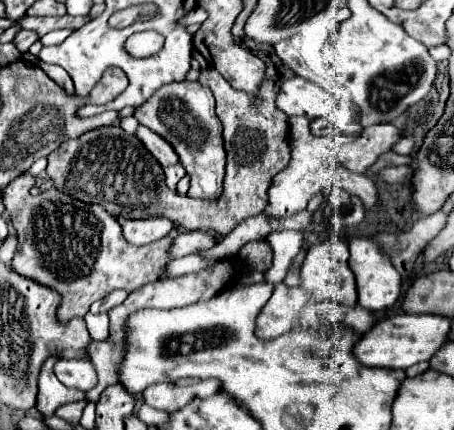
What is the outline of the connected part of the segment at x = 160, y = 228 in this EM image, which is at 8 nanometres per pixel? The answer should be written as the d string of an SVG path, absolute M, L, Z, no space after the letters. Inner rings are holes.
M164 217L138 219L138 221L124 221L122 233L130 245L146 245L146 243L154 243L162 239L164 235L168 235L172 227L174 225Z

